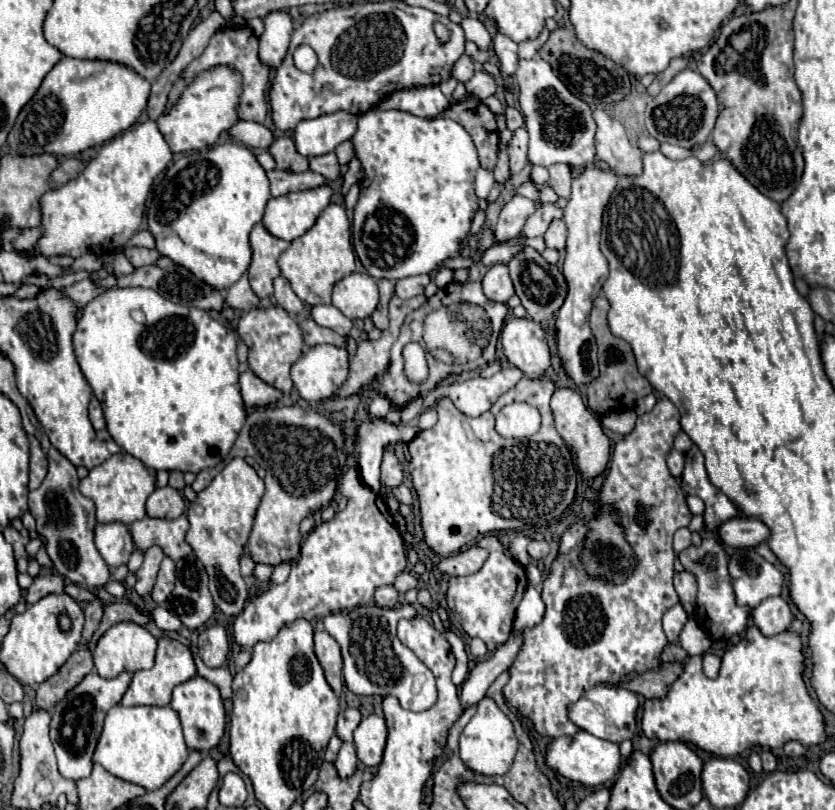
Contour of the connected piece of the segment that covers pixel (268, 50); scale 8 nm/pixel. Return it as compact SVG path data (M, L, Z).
M270 12L264 18L264 34L260 36L260 50L258 58L270 66L278 68L286 56L290 36L292 36L292 20L284 12Z

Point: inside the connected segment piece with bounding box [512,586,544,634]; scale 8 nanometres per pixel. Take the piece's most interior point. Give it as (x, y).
(531, 608)

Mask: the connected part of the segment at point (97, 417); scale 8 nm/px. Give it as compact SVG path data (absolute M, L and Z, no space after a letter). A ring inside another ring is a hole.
M92 396L92 400L90 400L90 422L92 422L94 430L102 430L102 428L106 428L106 420L104 420L100 402L98 402L94 396Z

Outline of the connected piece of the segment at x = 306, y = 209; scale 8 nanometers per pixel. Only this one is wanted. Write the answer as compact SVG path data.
M320 186L308 192L290 192L270 198L262 224L272 236L292 242L314 226L318 214L328 206L330 194L330 186Z

